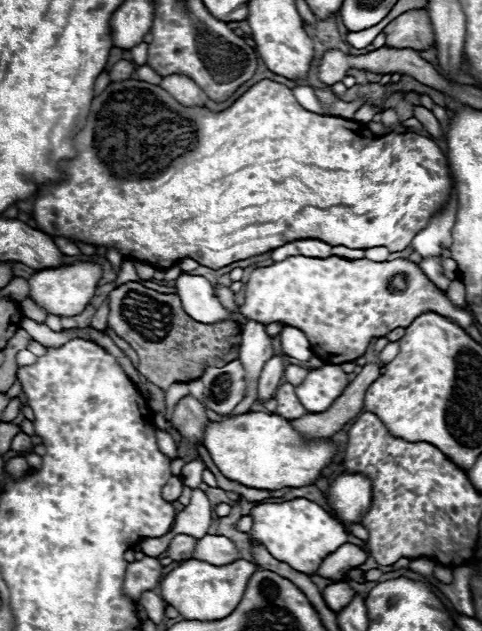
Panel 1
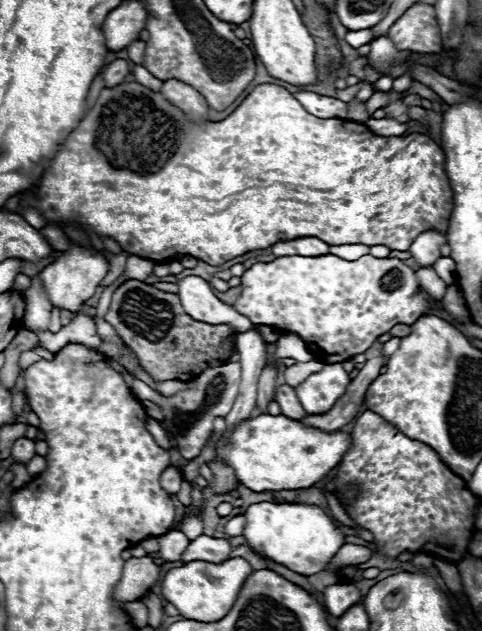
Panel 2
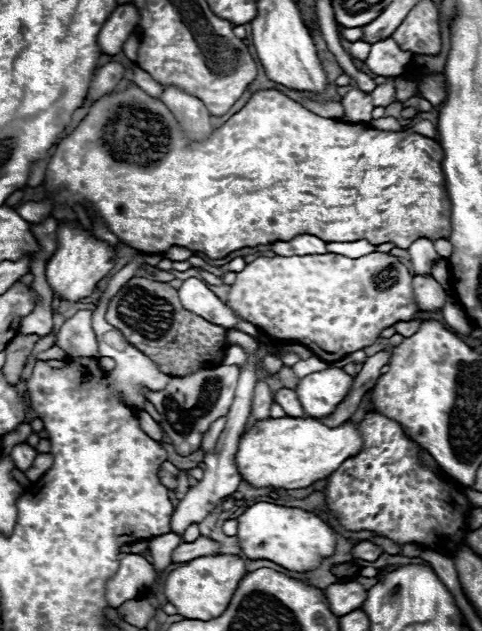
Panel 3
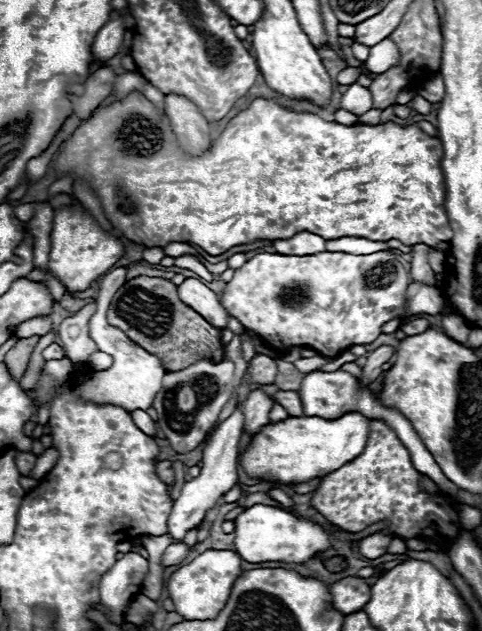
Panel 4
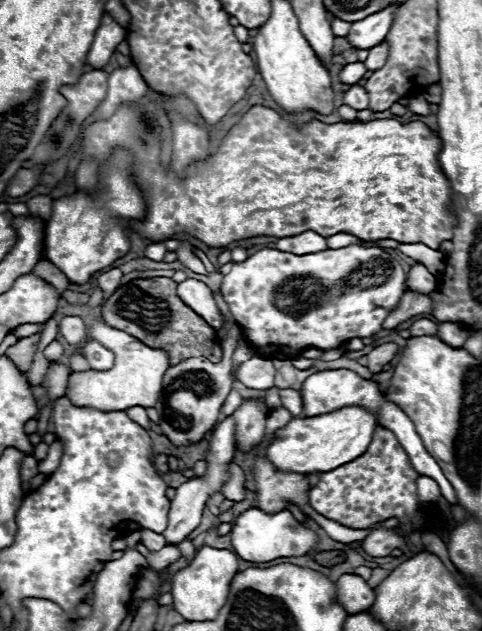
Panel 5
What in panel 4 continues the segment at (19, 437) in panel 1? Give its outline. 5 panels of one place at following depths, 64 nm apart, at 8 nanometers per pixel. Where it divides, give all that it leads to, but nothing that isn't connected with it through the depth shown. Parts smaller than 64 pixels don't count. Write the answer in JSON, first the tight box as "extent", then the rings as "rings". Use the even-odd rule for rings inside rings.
{"extent":[16,450,36,476],"rings":[[[16,450],[16,466],[18,466],[18,472],[28,476],[30,470],[34,468],[34,462],[36,462],[36,456],[32,452],[20,452]]]}

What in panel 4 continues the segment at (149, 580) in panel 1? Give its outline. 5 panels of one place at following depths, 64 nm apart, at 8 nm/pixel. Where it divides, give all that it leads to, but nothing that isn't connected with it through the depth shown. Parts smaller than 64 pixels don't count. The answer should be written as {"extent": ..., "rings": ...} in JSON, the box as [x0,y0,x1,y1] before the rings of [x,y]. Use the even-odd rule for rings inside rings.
{"extent":[100,552,148,612],"rings":[[[136,552],[124,554],[116,564],[102,576],[100,582],[100,606],[114,612],[122,612],[128,600],[140,592],[142,582],[148,574],[148,560]]]}

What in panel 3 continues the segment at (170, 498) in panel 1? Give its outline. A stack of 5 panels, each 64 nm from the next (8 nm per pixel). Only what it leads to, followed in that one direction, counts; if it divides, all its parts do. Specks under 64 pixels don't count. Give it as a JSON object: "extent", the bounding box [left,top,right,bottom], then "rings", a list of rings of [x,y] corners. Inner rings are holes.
{"extent":[158,462,178,490],"rings":[[[164,462],[164,464],[162,464],[162,470],[158,472],[158,476],[160,476],[160,482],[162,482],[168,490],[176,490],[176,486],[178,486],[178,482],[176,482],[176,478],[178,478],[178,468],[176,468],[174,464]]]}

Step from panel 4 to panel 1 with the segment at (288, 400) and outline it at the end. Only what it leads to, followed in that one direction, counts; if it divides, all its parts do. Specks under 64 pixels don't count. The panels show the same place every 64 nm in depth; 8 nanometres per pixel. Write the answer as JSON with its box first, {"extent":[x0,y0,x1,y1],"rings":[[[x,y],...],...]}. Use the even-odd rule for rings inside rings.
{"extent":[274,384,306,420],"rings":[[[282,384],[276,390],[274,398],[278,402],[278,408],[276,408],[278,416],[282,416],[286,420],[294,420],[294,418],[300,418],[302,414],[306,414],[306,408],[300,404],[300,400],[298,400],[292,384]]]}

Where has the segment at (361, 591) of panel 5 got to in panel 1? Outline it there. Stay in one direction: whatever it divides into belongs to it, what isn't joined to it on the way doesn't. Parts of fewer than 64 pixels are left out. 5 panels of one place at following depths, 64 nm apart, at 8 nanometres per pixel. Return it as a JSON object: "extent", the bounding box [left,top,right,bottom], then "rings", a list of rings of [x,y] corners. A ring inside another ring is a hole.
{"extent":[322,582,354,612],"rings":[[[334,582],[322,590],[322,596],[326,598],[326,604],[330,606],[330,610],[340,612],[352,600],[354,590],[346,582]]]}

